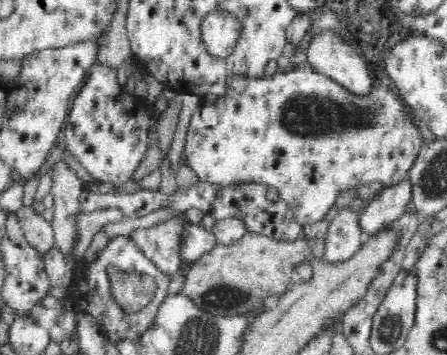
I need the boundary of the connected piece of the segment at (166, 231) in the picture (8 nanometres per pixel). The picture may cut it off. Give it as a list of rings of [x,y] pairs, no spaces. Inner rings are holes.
[[[172,220],[131,233],[136,245],[146,257],[149,257],[168,277],[180,269],[182,258],[179,241],[183,226],[182,220]]]

